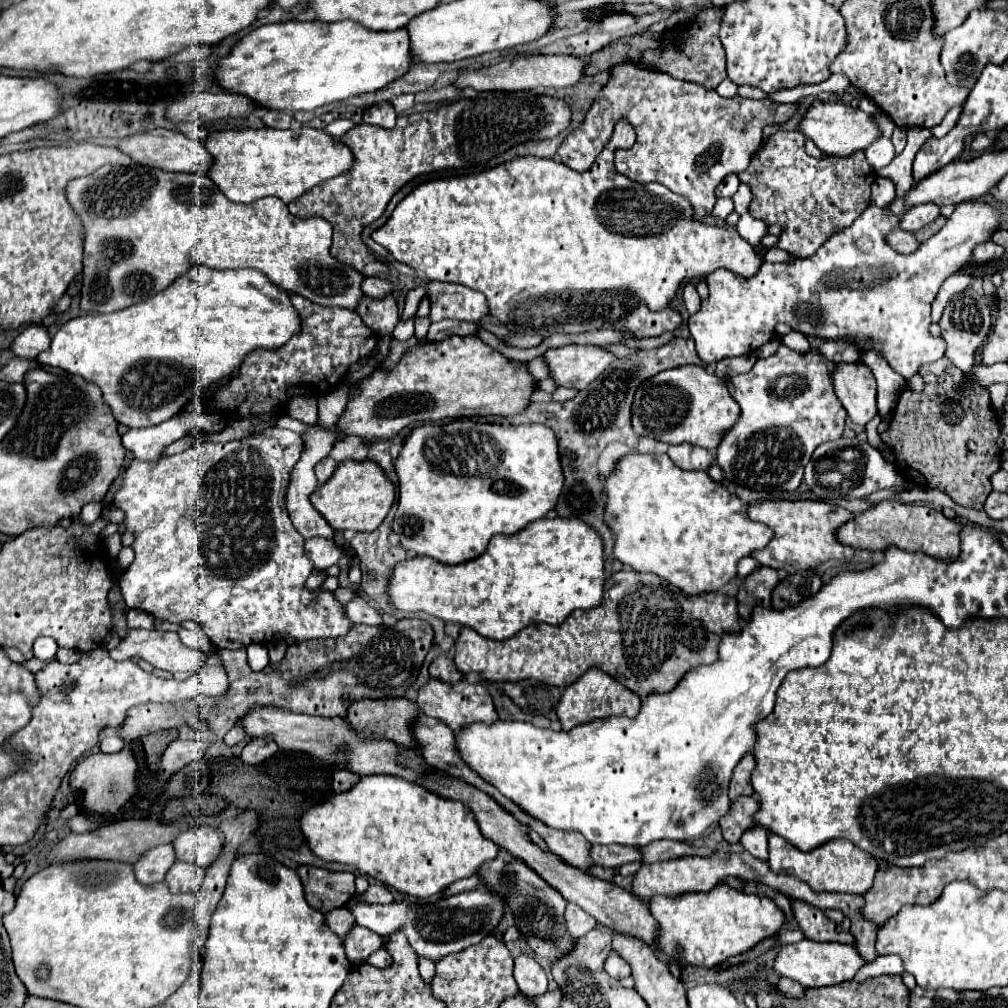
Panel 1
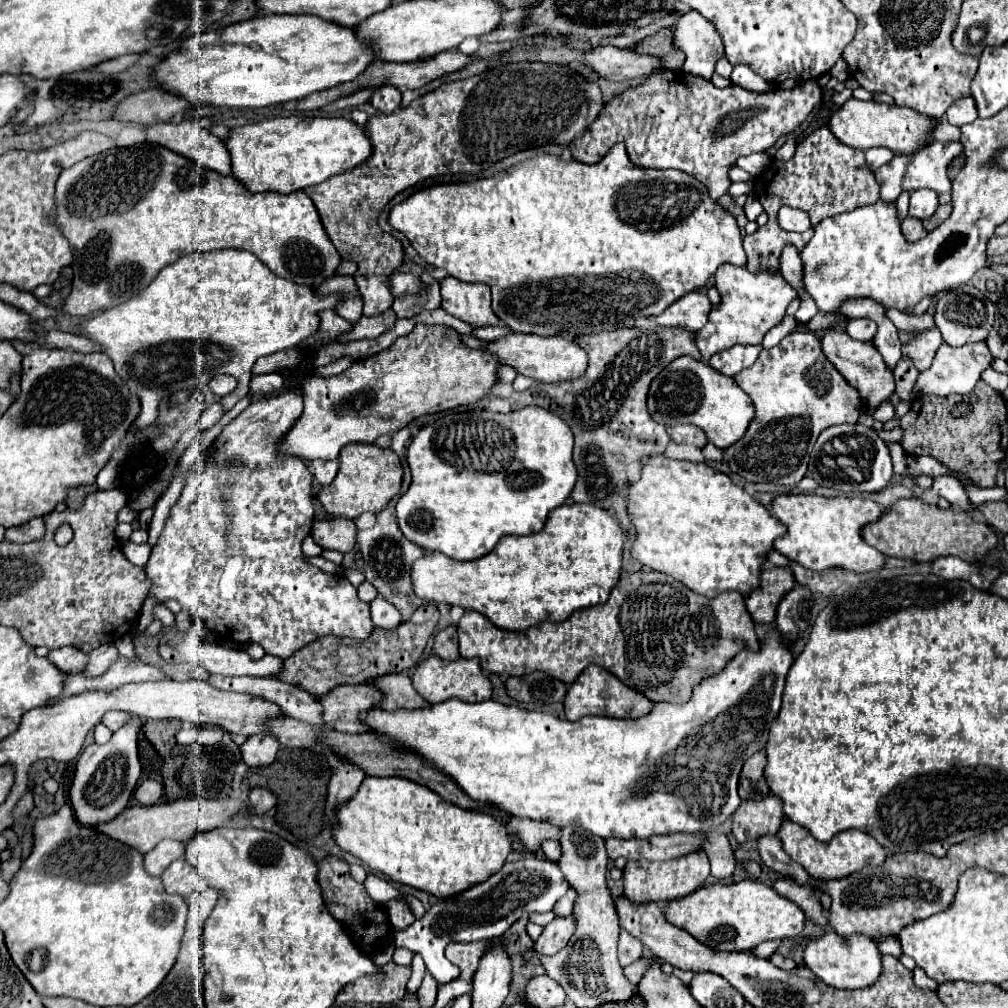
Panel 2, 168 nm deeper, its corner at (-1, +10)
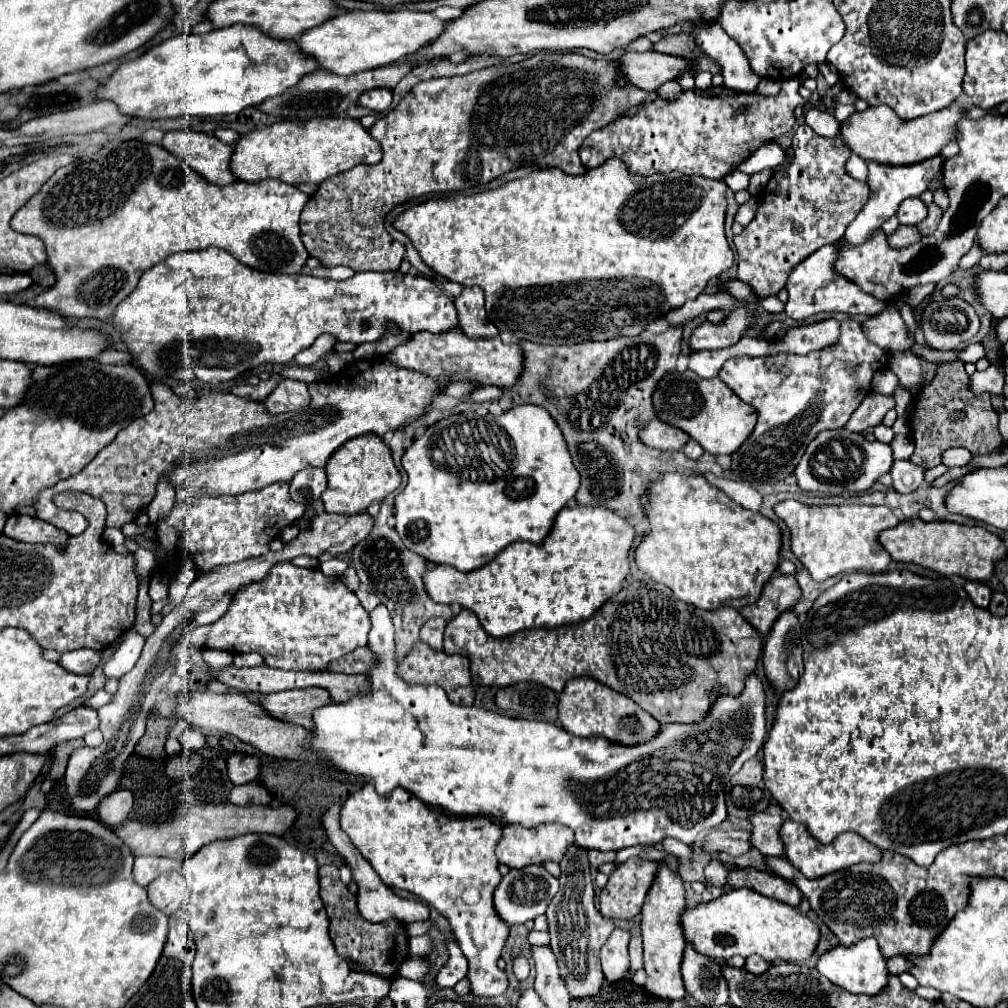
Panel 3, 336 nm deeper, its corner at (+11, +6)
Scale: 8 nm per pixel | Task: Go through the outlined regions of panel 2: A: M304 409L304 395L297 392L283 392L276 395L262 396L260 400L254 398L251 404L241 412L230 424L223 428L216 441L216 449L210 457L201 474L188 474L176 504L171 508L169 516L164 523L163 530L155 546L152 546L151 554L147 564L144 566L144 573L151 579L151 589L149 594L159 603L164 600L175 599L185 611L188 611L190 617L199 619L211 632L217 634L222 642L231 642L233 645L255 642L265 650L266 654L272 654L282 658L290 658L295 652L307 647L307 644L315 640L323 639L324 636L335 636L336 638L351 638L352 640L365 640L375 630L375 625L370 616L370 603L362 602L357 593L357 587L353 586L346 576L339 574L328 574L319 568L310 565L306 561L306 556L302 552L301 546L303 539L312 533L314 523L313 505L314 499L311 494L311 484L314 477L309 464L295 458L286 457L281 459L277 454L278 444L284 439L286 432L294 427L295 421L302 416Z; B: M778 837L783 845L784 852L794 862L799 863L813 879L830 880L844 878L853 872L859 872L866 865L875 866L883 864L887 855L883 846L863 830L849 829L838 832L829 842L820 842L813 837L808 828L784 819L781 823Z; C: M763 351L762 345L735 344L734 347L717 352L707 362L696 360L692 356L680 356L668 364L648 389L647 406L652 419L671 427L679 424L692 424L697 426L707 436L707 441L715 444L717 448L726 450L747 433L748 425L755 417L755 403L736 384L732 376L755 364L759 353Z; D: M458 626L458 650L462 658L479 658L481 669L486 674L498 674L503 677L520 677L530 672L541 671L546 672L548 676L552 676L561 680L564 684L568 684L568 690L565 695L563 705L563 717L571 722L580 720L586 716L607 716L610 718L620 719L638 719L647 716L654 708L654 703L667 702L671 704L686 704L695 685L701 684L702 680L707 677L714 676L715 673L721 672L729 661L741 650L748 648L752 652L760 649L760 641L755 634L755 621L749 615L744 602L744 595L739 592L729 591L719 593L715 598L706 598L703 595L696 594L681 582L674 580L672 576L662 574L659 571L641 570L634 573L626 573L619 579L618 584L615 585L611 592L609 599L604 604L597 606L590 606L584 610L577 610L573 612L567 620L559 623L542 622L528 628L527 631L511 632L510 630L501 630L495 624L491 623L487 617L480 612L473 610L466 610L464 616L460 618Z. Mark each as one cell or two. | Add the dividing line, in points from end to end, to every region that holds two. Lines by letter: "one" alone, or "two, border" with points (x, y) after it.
A: one
B: one
C: two, border (707, 361), (716, 371), (731, 377)
D: two, border (569, 686), (591, 663), (594, 663), (610, 671), (626, 685), (639, 691), (653, 703)

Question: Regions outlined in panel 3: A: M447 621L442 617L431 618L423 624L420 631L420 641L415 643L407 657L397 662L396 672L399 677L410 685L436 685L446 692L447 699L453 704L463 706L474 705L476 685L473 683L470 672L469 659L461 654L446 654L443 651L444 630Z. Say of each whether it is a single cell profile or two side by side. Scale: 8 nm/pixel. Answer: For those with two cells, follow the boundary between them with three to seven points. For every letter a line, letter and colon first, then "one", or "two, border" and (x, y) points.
A: two, border (420, 641), (436, 651), (442, 651)

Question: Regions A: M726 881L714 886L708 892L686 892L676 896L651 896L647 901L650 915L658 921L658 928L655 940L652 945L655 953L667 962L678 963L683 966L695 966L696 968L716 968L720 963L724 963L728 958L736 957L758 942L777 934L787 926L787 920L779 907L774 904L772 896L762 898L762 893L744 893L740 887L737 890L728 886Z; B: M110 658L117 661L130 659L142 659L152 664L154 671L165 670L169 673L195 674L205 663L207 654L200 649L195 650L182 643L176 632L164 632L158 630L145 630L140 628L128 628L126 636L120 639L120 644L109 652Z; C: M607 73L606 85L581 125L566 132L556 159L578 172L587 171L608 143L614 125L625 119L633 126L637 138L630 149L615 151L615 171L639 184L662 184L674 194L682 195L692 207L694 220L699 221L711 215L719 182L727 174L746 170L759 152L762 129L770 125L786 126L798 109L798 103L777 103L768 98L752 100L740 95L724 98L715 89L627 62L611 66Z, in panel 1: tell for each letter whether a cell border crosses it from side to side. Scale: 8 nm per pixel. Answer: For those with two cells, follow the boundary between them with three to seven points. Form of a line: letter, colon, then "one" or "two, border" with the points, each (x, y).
A: one
B: one
C: one

